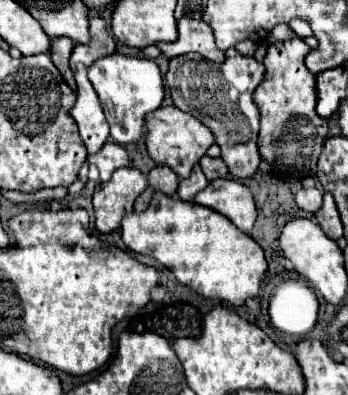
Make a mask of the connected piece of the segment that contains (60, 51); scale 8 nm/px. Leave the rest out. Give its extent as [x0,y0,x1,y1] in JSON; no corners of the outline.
[49,38,75,90]

